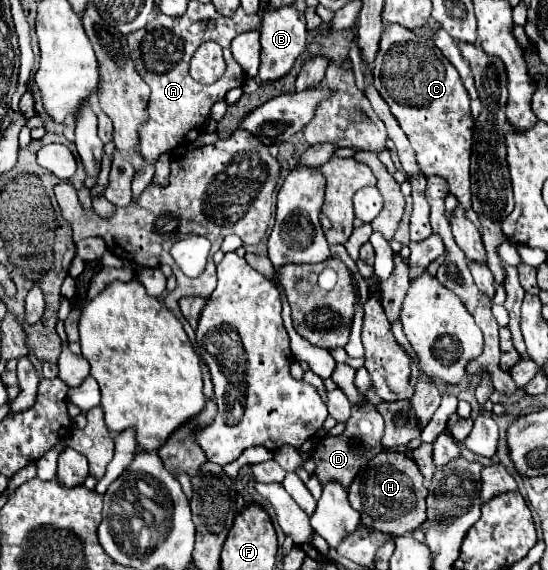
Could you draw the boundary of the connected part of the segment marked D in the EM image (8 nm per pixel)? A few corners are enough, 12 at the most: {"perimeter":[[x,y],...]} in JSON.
{"perimeter":[[353,404],[343,434],[313,450],[319,482],[347,488],[381,446],[383,416]]}

